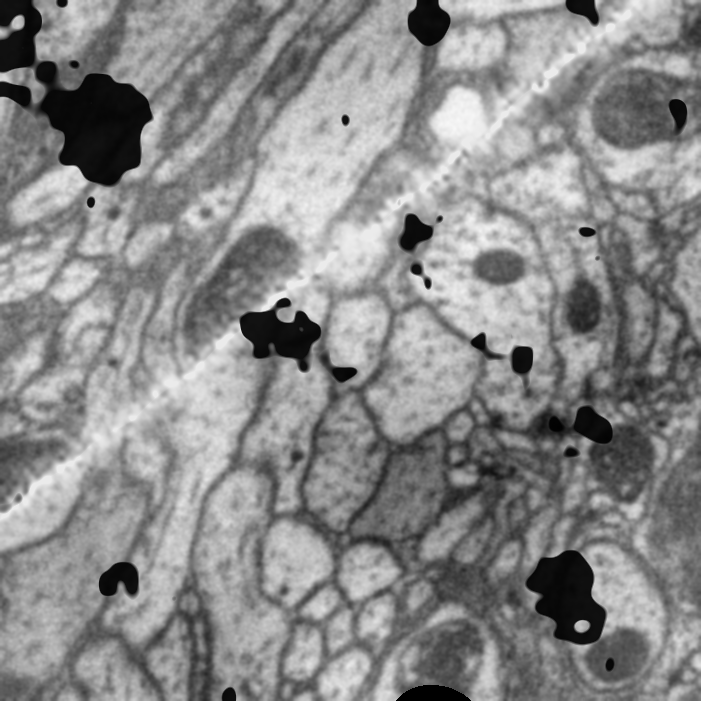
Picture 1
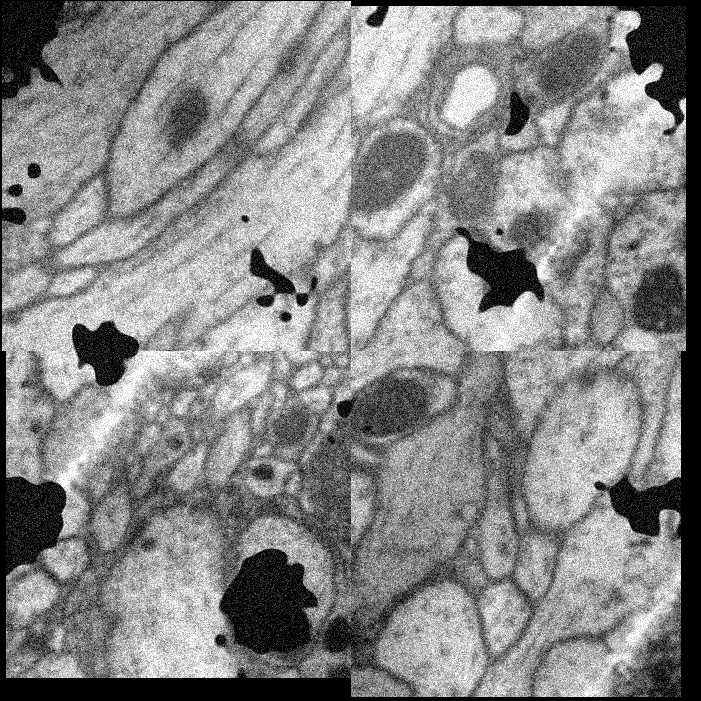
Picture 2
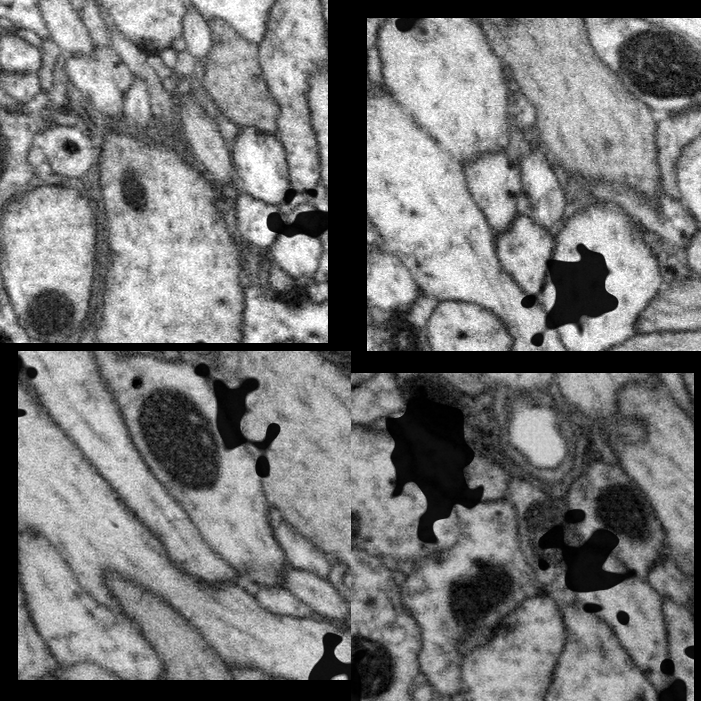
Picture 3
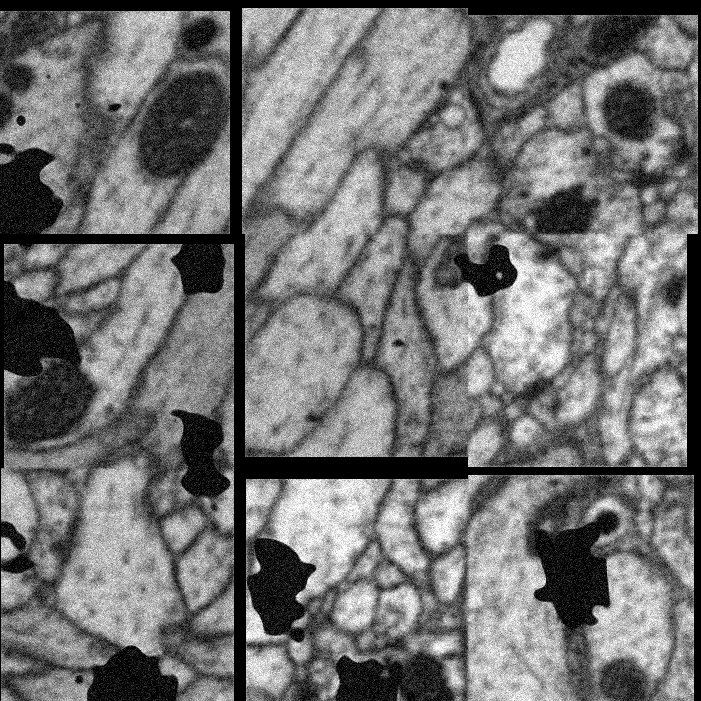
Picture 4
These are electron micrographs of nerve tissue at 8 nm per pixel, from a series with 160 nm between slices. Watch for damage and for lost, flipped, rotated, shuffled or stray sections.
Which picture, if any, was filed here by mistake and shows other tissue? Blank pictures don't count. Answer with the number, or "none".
none

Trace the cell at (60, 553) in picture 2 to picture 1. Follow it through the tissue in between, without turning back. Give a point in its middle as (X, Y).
(376, 621)

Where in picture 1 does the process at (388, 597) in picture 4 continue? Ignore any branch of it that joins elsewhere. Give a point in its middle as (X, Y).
(340, 682)

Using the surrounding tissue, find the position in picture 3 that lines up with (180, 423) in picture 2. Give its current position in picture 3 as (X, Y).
(159, 97)

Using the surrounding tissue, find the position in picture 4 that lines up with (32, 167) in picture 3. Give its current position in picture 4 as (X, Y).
(638, 532)

